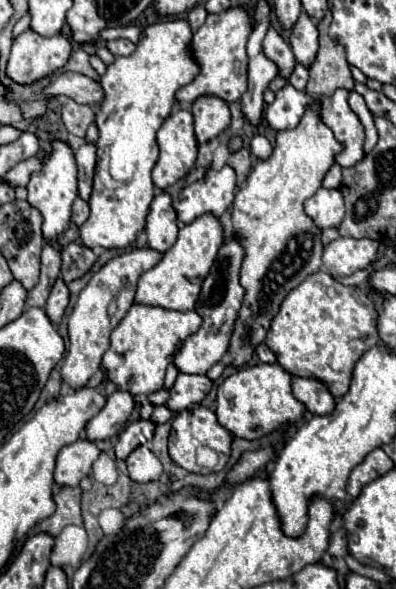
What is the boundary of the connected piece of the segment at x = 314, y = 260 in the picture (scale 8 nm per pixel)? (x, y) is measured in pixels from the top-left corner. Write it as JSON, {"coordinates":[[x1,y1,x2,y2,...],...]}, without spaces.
{"coordinates":[[313,104,293,130,277,134,273,154,251,170,245,186,237,192,231,220,233,236,245,252,239,272,245,296,227,348,231,366,239,368,251,362,255,348,265,342,283,298,307,276,319,272,323,254,321,230,315,230,311,218,303,214,303,202,319,190,323,174,331,168,333,156,339,150,341,146,335,142,331,130,319,122,319,106]]}

